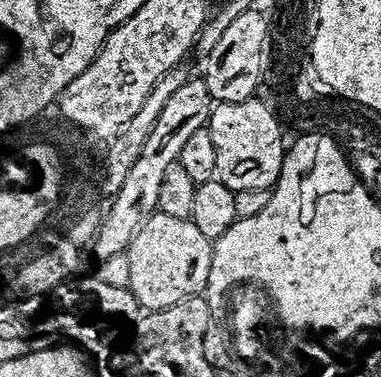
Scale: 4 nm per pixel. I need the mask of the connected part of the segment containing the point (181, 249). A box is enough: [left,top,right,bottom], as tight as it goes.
[125,211,212,311]

